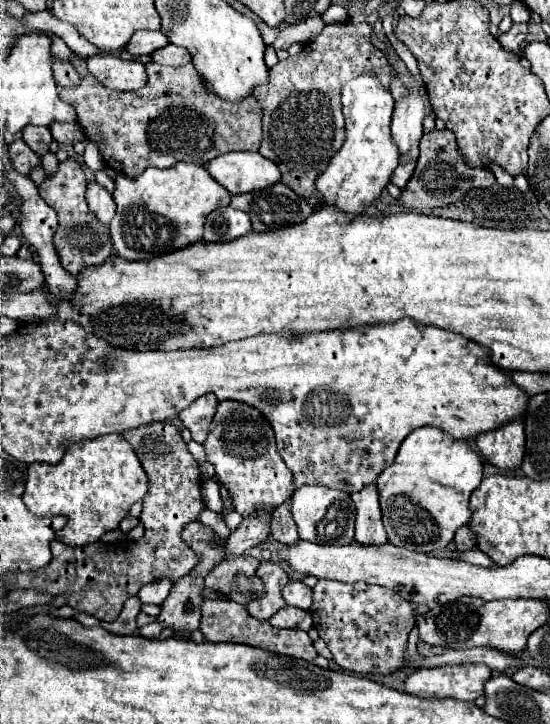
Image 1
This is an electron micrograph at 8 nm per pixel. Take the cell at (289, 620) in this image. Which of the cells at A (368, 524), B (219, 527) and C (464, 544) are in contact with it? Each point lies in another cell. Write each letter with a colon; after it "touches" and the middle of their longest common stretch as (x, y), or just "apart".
A: apart
B: apart
C: apart

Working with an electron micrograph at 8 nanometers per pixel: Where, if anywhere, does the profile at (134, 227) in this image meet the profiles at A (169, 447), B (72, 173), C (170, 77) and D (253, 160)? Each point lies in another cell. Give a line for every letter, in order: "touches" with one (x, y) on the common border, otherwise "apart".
A: apart
B: touches (111, 240)
C: touches (162, 168)
D: touches (217, 181)

